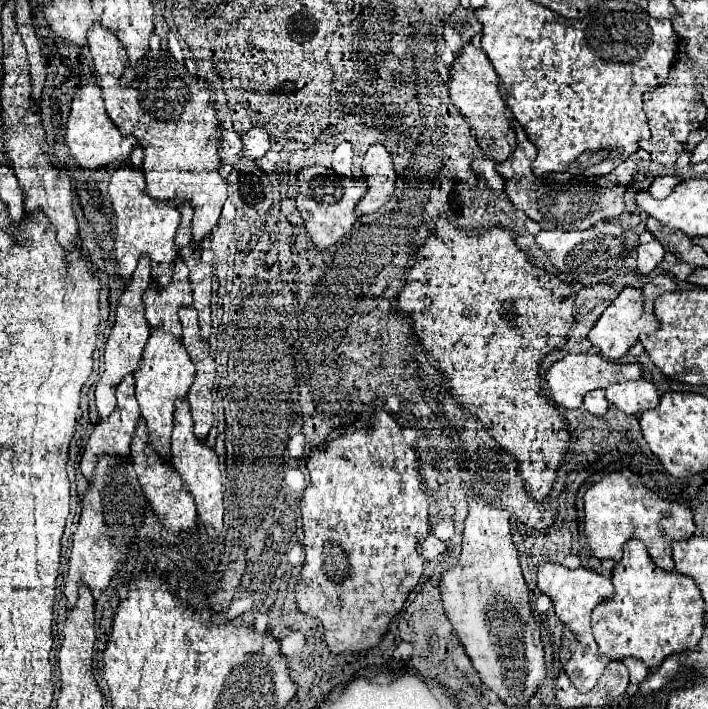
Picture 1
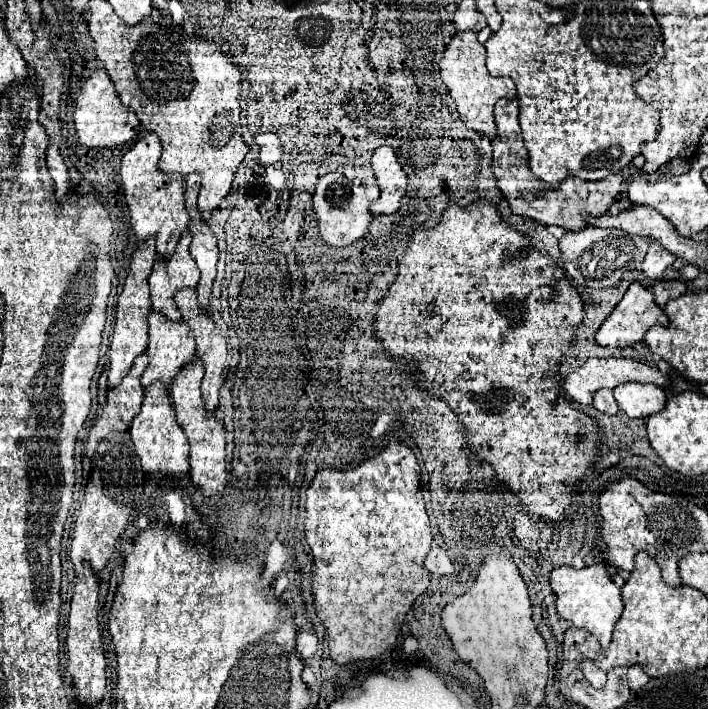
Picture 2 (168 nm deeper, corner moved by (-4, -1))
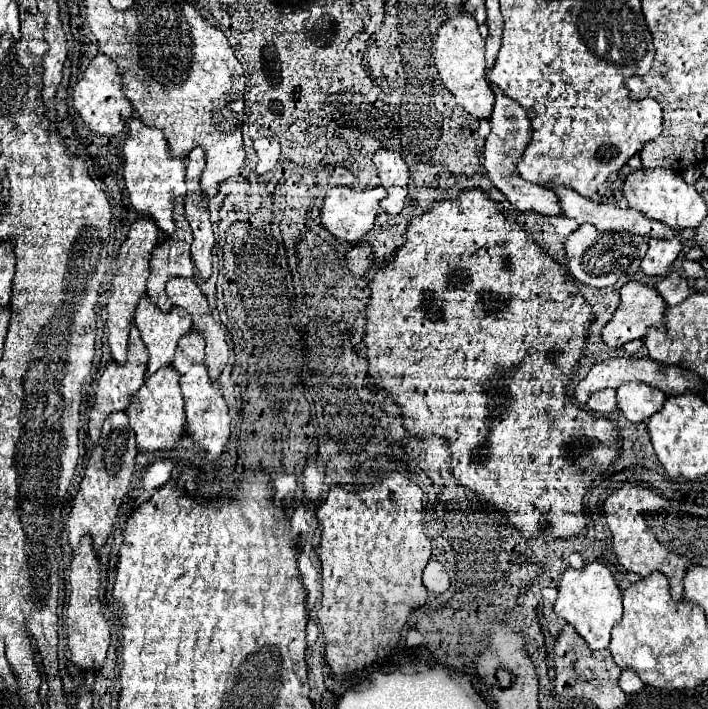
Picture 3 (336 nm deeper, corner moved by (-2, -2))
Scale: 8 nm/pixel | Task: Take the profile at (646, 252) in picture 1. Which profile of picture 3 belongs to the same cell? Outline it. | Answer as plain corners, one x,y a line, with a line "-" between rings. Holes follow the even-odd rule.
678,236
652,238
648,242
648,252
640,264
642,272
648,276
666,276
670,270
670,264
678,258
682,246
684,244

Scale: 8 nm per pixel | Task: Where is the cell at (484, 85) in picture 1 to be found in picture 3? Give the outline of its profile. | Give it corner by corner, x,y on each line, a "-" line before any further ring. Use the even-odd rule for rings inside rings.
456,10
438,28
434,46
436,46
438,54
444,56
444,62
450,60
454,64
454,84
446,84
446,88
454,94
456,102
462,108
466,108
466,112
470,112
470,116
474,116
478,120
482,120
484,116
490,116
492,106
494,106
494,92
484,76
484,40
478,32
478,24
476,24
474,16
468,14
466,10

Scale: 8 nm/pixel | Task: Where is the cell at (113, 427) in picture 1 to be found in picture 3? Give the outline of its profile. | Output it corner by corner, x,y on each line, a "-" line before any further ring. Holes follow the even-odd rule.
132,322
130,326
130,342
128,342
128,356
126,356
126,362
120,364
120,362
108,362
100,380
98,380
98,386
94,390
94,402
92,402
92,408
90,408
90,416
88,416
88,435
93,443
98,442
100,438
100,428
102,428
102,422
106,420
106,414
112,414
112,412
118,412
118,410
126,410
126,406
130,404
130,398
132,394
144,384
144,378
146,378
146,364
148,364
148,350
140,338
140,332
136,328
136,324

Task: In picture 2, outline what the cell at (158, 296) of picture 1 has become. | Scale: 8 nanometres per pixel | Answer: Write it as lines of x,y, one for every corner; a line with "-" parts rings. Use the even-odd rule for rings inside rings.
186,231
178,245
174,255
168,261
154,263
154,269
150,273
150,299
152,309
162,313
170,321
180,321
182,315
174,303
174,295
180,289
194,289
200,279
200,271
190,257
188,245
190,245
190,233

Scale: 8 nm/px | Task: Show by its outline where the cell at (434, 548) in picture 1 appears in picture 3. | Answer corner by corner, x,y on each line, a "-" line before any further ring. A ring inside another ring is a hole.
430,560
428,566
424,568
424,586
434,594
442,594
442,592
446,592
450,588
446,568
440,562

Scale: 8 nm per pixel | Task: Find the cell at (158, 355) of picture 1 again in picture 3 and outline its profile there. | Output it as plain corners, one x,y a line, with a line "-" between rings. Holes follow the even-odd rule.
148,296
138,302
134,322
150,354
146,374
154,374
158,368
172,364
178,340
192,330
192,320
186,310
174,306
170,312
162,312

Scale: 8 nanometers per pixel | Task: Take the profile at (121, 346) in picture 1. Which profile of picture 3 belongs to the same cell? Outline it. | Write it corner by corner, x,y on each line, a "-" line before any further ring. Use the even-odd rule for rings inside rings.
138,218
130,230
128,236
116,256
116,276
112,280
112,288
110,288
110,298
106,304
106,312
108,312
108,344
112,350
112,356
116,362
124,362
126,360
126,346
128,346
128,332
130,332
130,322
134,318
134,310
138,300
146,294
146,278
148,278
148,260
150,254
154,250
154,246
158,244
158,226
154,222
150,222
150,218

